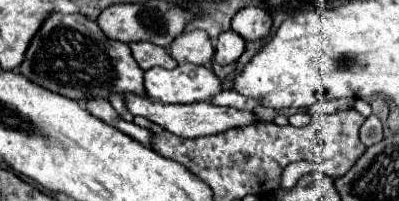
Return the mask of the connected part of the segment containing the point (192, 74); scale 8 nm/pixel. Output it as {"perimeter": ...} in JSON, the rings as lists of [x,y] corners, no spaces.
{"perimeter":[[[181,63],[171,71],[161,67],[145,71],[145,89],[161,103],[199,103],[211,101],[223,87],[213,69]]]}

